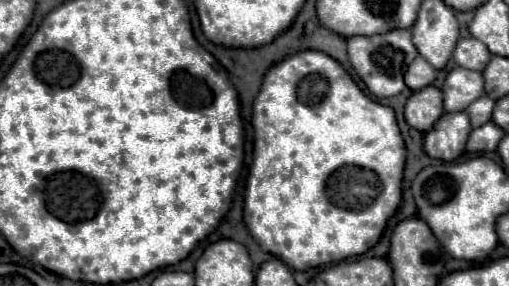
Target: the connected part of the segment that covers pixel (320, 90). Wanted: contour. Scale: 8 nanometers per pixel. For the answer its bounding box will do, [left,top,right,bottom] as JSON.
[243,50,405,270]

